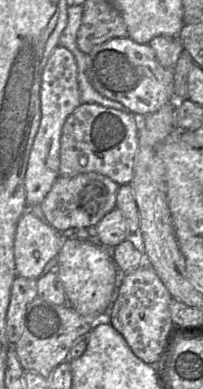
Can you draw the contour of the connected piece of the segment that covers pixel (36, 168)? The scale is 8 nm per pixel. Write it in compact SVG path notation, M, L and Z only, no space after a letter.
M58 45L50 55L41 77L41 119L24 177L27 207L40 205L59 176L62 128L67 117L80 104L75 57L67 48Z

